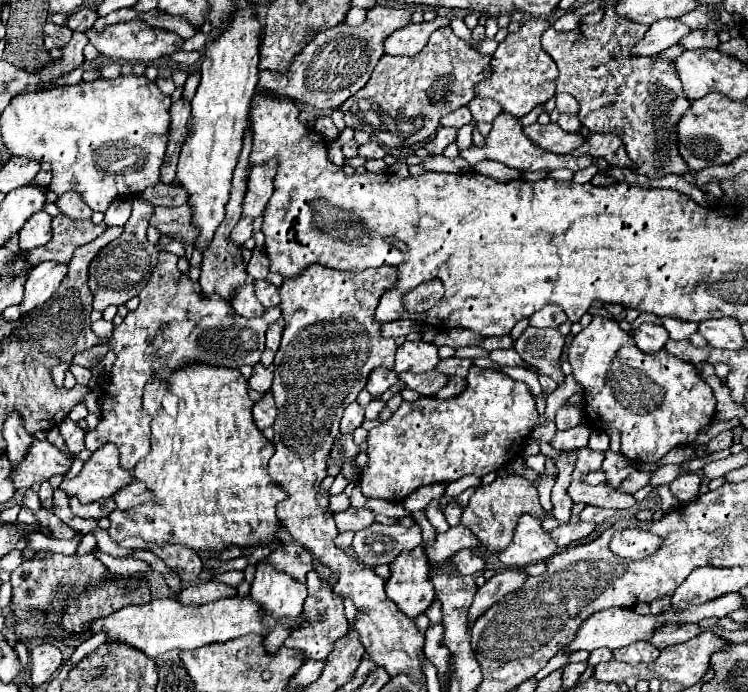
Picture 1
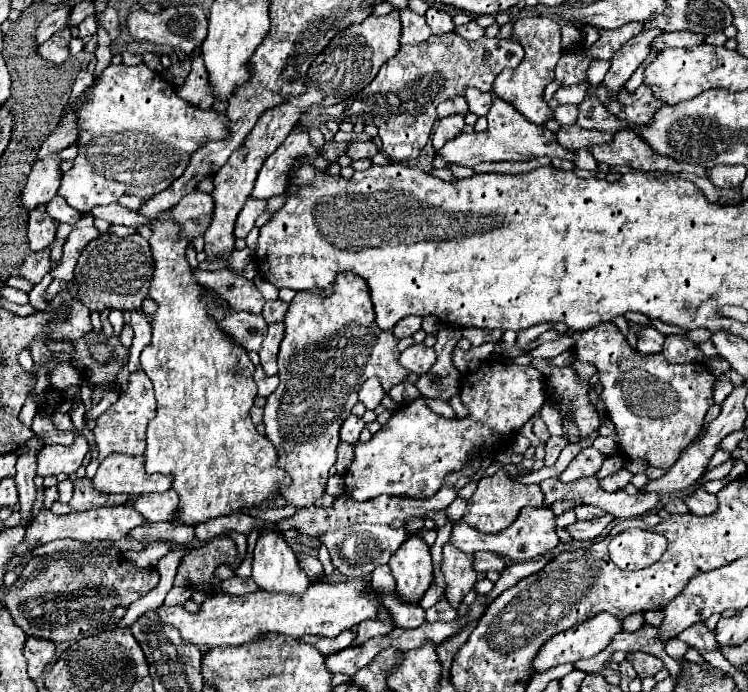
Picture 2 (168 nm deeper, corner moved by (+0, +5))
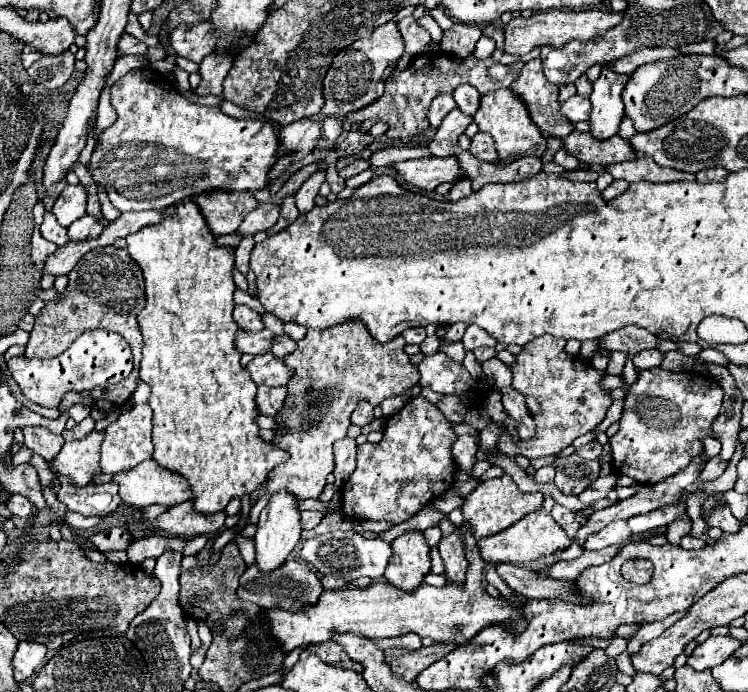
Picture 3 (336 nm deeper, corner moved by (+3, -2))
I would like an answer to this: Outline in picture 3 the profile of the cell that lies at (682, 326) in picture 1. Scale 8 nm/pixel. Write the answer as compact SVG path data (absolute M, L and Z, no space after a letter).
M705 348L705 350L701 350L699 360L709 362L709 364L717 364L717 366L727 366L727 364L729 364L727 358L725 358L719 350L715 350L715 348Z

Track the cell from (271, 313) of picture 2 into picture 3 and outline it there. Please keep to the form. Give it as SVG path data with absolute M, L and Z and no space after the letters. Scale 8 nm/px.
M283 334L283 336L275 336L275 340L273 340L273 348L271 348L271 354L275 356L275 358L281 358L281 360L285 360L285 356L289 356L293 350L295 350L295 342L287 336L287 334Z

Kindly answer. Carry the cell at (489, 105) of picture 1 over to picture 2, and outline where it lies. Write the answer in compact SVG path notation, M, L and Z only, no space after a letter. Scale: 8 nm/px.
M468 89L464 97L472 113L476 113L478 117L488 115L488 107L492 107L492 93L480 93L478 89Z

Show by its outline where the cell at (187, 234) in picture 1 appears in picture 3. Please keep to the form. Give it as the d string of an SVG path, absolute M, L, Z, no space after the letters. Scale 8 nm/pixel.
M205 192L197 196L195 202L215 236L233 234L239 228L241 218L259 206L259 202L247 192Z

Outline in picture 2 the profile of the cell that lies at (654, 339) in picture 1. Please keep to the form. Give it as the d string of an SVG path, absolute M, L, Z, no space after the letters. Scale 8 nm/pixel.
M644 325L642 331L640 331L640 337L638 337L638 351L640 353L660 353L662 351L662 343L664 343L664 335L660 331L656 331L654 327L650 325Z

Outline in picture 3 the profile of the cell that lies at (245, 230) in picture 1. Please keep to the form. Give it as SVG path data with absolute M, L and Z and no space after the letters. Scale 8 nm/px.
M261 204L259 208L255 208L253 212L249 212L241 226L239 226L239 234L241 236L253 236L255 232L261 230L269 230L277 220L279 220L279 206L277 204Z

